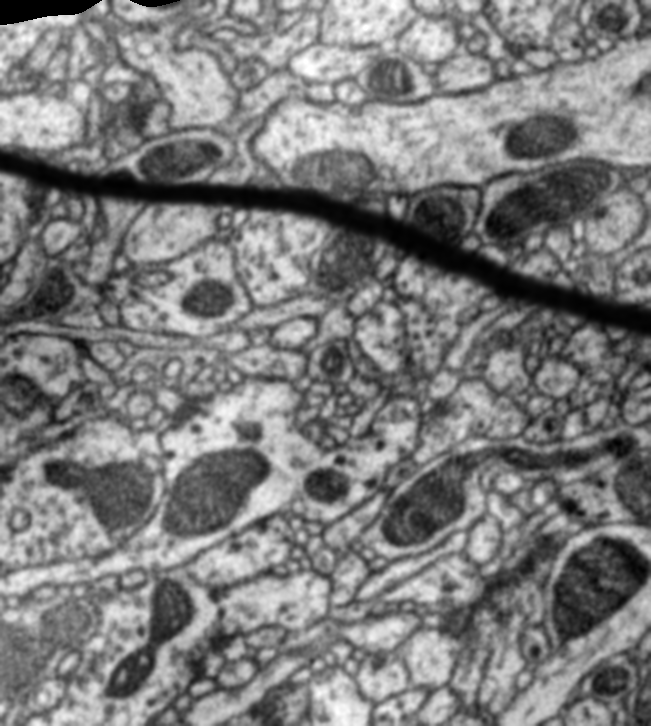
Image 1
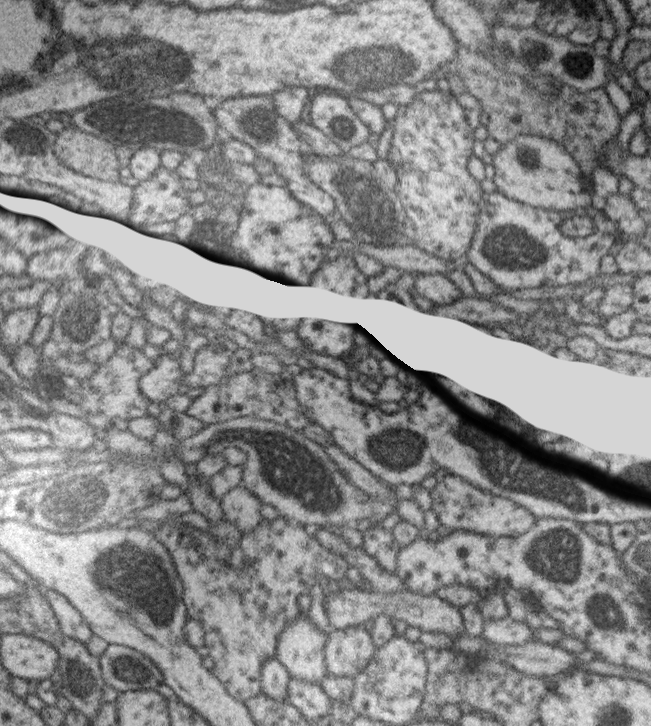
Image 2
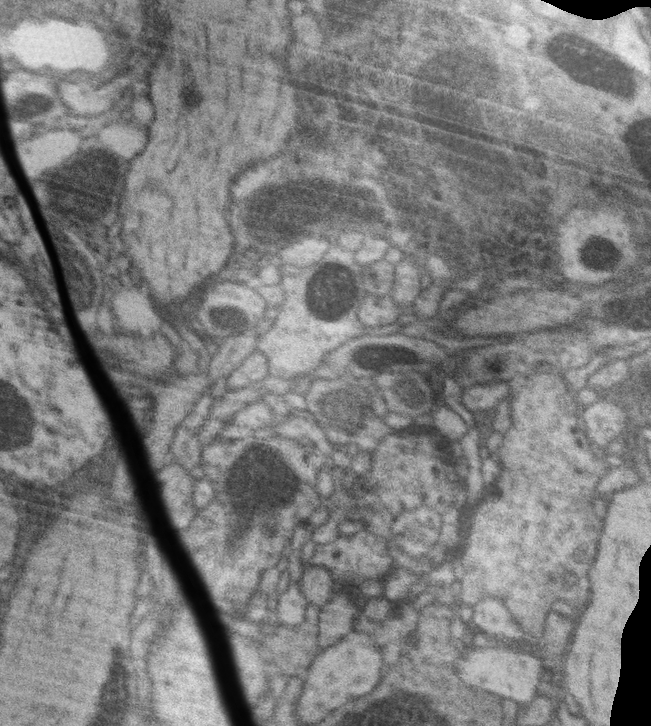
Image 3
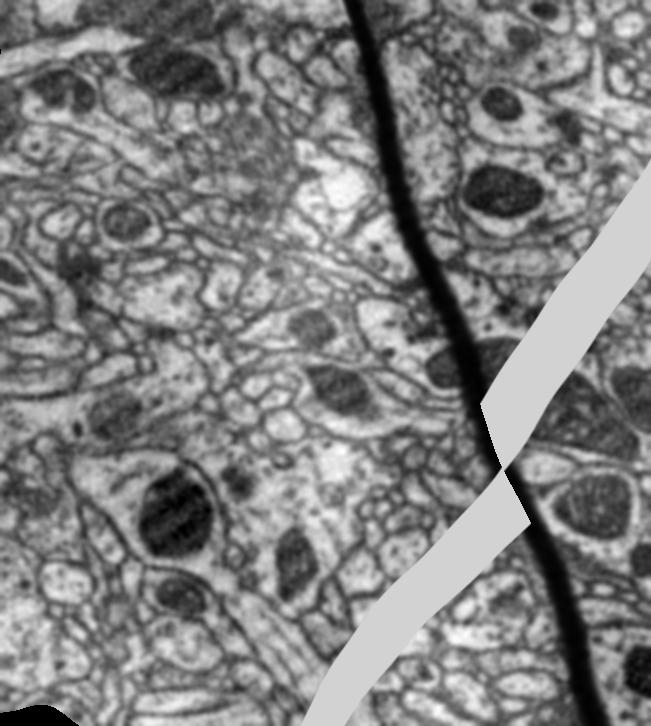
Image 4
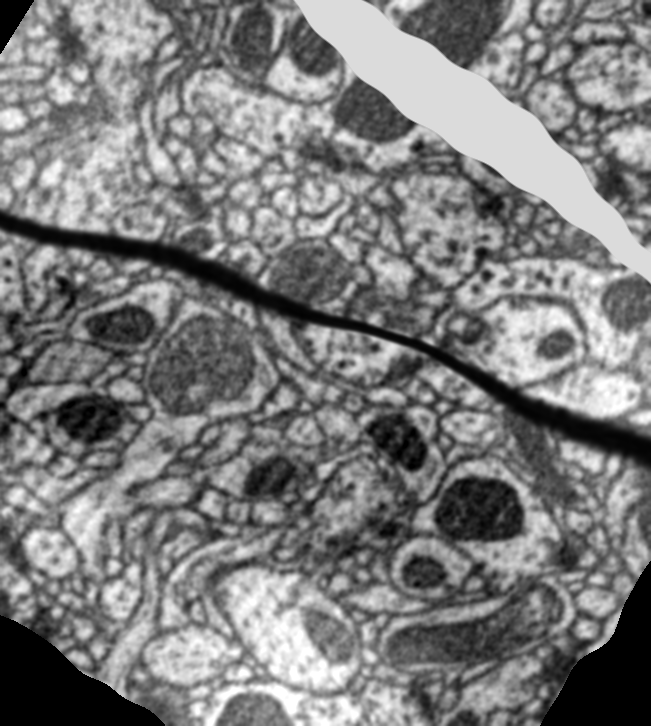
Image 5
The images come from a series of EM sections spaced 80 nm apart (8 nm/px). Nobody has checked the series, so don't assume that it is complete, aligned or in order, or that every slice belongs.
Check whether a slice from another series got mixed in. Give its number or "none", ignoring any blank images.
3

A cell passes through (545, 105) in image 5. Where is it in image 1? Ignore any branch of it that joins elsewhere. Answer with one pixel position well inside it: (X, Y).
(381, 676)

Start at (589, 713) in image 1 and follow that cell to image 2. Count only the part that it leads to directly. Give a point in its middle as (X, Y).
(144, 717)

